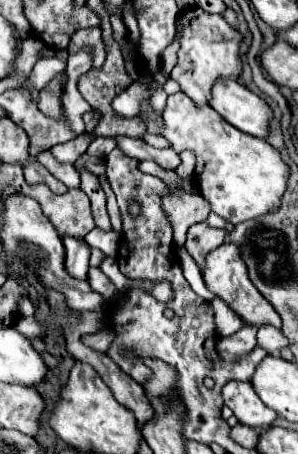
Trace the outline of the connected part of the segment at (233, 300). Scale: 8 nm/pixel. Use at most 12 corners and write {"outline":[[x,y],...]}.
{"outline":[[223,243],[203,279],[247,325],[281,327],[249,279],[241,249]]}

